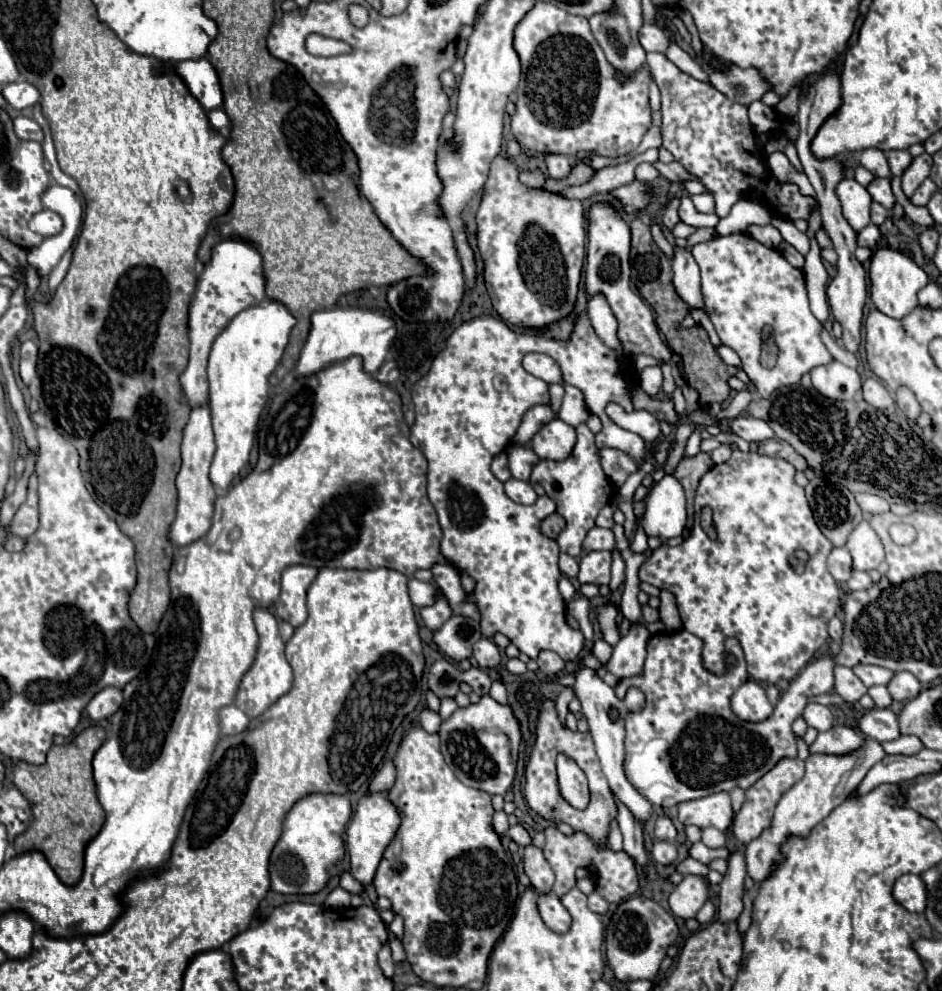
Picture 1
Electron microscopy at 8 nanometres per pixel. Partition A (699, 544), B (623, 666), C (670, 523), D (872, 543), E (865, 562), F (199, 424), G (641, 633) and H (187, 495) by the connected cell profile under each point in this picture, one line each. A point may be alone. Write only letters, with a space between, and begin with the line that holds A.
A
B G
C
D E
F H

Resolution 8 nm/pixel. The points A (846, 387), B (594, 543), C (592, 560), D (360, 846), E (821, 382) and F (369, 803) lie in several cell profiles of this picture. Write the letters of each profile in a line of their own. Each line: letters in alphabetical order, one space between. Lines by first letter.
A E
B
C
D F

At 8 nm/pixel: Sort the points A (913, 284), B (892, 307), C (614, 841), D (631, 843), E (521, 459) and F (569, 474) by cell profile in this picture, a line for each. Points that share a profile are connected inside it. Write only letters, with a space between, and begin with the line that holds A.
A B
C
D
E
F

